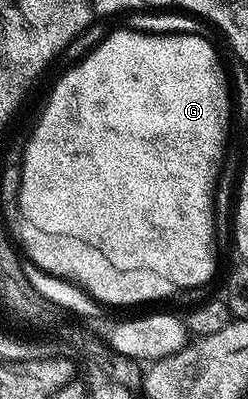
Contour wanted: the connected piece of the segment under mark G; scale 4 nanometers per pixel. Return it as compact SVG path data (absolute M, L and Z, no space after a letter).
M119 27L114 31L107 32L103 40L79 60L76 67L65 70L59 76L62 78L55 83L42 109L42 118L35 123L26 141L26 150L22 153L18 206L26 210L30 220L42 229L85 237L118 266L155 269L158 273L166 273L172 281L182 282L186 291L193 291L197 285L206 285L214 277L214 180L218 177L222 148L226 145L226 121L222 118L222 112L230 101L226 94L226 73L218 62L217 51L205 37L186 33L139 33L134 29Z

